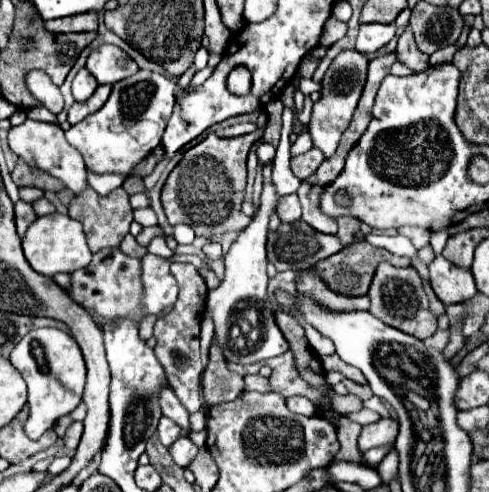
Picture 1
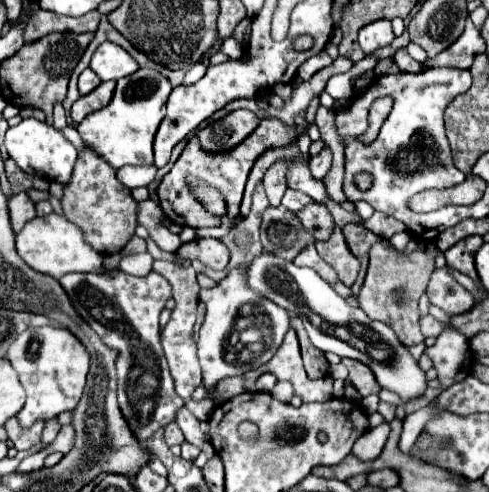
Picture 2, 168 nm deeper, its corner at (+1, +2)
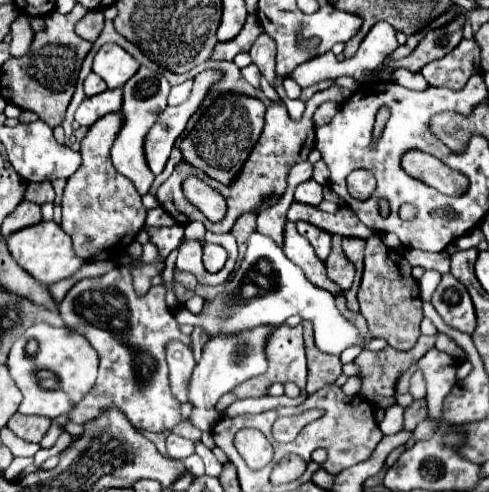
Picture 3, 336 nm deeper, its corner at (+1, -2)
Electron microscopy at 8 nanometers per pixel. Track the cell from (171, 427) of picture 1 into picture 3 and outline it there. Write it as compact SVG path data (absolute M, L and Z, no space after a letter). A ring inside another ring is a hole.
M168 435L166 439L166 447L168 447L168 455L174 459L186 459L194 453L194 443L180 437L180 435Z

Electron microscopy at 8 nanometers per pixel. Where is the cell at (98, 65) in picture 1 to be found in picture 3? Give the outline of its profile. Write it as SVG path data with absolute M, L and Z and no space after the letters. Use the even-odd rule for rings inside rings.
M114 43L102 45L94 57L94 73L100 75L110 89L126 85L126 81L138 71L138 67L140 63Z

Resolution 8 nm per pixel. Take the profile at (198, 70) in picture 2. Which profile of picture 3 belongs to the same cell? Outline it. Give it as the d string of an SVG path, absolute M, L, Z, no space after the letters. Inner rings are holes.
M186 81L186 83L182 83L182 85L176 85L176 87L172 87L172 91L170 91L170 105L178 105L178 103L182 103L188 95L190 95L190 89L192 89L192 81Z

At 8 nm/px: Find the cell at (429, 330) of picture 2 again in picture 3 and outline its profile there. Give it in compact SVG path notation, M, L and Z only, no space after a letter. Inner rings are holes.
M420 335L416 345L410 351L394 351L392 347L386 347L382 353L370 353L362 351L354 361L360 365L360 377L362 377L362 391L360 395L366 399L372 399L374 395L392 397L396 391L396 383L402 373L410 369L428 349L434 347L436 337Z

